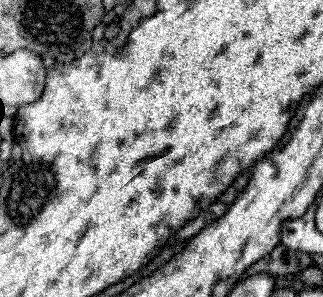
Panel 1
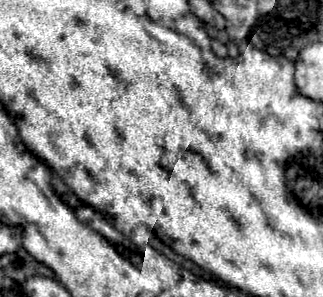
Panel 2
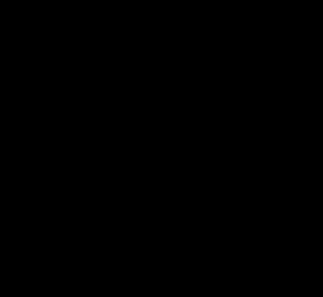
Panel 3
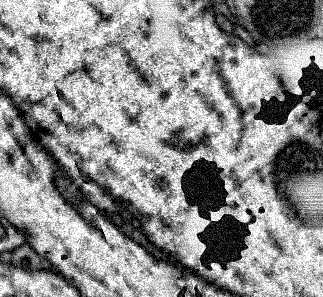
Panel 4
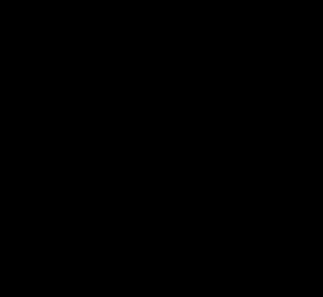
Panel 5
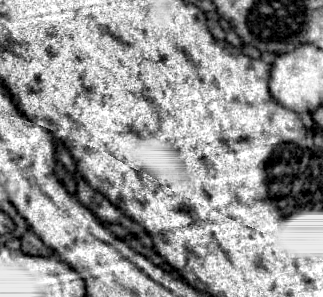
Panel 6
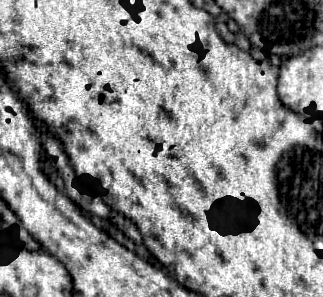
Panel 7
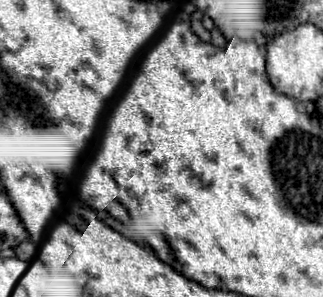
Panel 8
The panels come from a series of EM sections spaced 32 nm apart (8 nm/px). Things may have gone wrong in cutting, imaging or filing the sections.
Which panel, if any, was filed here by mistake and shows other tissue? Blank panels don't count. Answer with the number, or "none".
none

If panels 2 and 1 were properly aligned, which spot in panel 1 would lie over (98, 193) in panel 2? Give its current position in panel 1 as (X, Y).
(205, 188)

